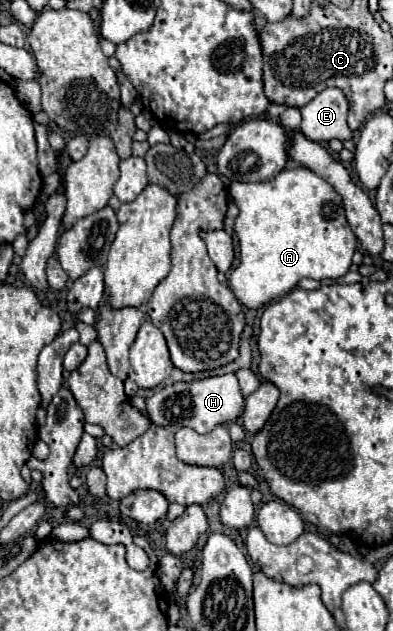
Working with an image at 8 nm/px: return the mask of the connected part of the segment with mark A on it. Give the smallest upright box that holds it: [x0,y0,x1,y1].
[228,166,357,308]

